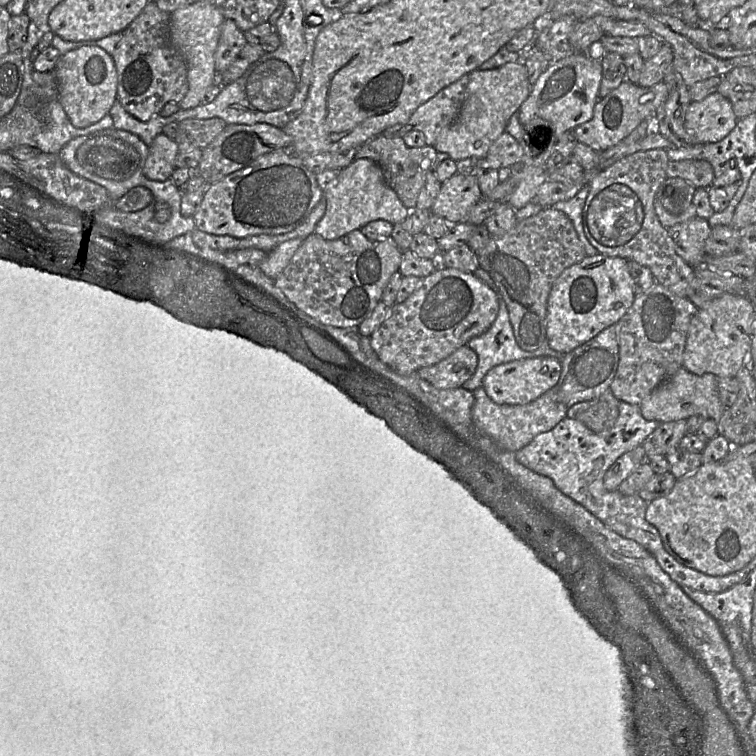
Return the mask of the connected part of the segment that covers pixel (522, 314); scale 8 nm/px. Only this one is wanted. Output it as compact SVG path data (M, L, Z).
M549 207L527 219L518 221L504 236L490 238L477 255L479 267L486 270L494 280L506 303L514 336L519 347L525 351L537 350L546 338L547 302L550 291L560 274L570 266L587 257L571 220L562 212Z

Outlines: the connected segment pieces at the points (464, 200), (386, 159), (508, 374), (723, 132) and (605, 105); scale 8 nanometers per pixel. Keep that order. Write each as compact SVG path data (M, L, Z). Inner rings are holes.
M456 173L442 183L431 212L454 225L466 221L471 209L482 198L483 195L475 174Z
M379 135L354 151L354 159L372 159L382 168L385 181L392 188L401 202L410 211L416 208L419 193L426 182L427 175L434 171L438 165L437 151L433 146L411 148L402 137L385 137Z
M535 357L514 360L491 368L483 379L483 388L497 404L525 405L554 387L561 376L561 360L554 357Z
M715 92L701 101L691 102L684 120L684 127L692 144L715 143L724 139L736 126L731 102Z
M624 80L617 88L599 98L593 108L592 118L573 129L575 138L598 153L620 143L644 120L652 120L657 110L668 98L668 88L661 81L654 86L643 88Z

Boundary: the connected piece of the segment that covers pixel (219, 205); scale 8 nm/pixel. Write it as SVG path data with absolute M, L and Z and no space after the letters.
M277 150L259 156L248 166L209 185L193 218L196 228L215 235L236 238L259 234L281 235L305 223L323 196L324 192L317 183L316 174L302 163L300 157L291 150Z

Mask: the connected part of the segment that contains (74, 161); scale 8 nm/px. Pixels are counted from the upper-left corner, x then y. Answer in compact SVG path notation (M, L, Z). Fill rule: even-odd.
M83 135L69 141L59 152L63 163L75 174L89 179L89 175L97 174L107 179L124 180L142 169L142 158L138 151L128 142L111 135Z

